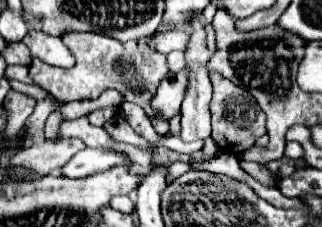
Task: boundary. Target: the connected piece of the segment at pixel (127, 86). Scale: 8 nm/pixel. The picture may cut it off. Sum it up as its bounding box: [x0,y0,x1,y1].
[29,32,169,134]

